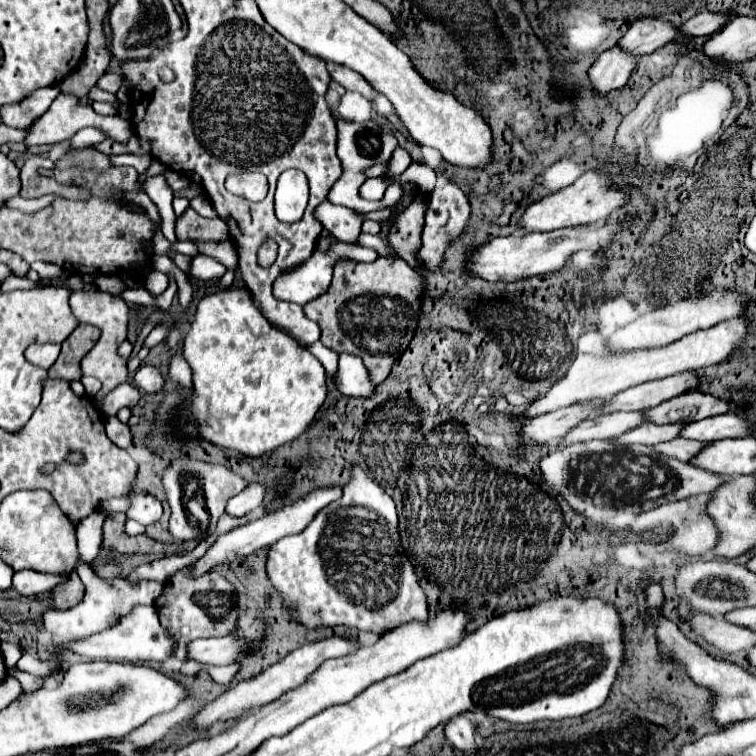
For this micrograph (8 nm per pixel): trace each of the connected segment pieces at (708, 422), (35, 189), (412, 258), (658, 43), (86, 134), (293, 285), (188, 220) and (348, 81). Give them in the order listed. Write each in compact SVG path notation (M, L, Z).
M724 413L724 415L714 415L708 419L684 425L684 429L680 431L680 437L712 443L728 437L746 437L748 433L750 433L750 425L746 419L740 419L734 413Z
M40 155L28 158L20 170L20 196L25 198L39 198L46 193L58 193L68 199L86 199L90 193L80 187L66 187L58 185L44 169L51 170L54 163L47 157Z
M416 195L416 199L406 207L406 211L396 219L394 229L390 233L390 239L392 239L390 247L404 261L408 261L410 267L418 267L416 255L420 251L420 233L424 227L424 213L428 207L428 203L424 199L428 199L428 197Z
M642 19L636 21L624 33L624 37L618 39L616 45L620 49L626 49L628 53L634 53L634 57L640 59L642 55L648 55L670 43L674 35L676 35L676 27L672 27L670 23L658 19Z
M86 127L76 137L70 139L70 149L82 149L82 147L88 147L92 143L100 143L102 139L106 139L106 135L102 131L92 129L92 127Z
M334 241L326 251L316 251L308 261L304 261L304 265L284 273L280 279L276 279L273 285L273 294L277 299L294 302L305 305L310 299L314 299L316 295L322 295L332 279L332 269L336 265L338 259L348 259L348 261L376 261L378 253L374 249L366 249L366 247L358 247L354 243L342 243L342 241Z
M188 207L186 213L176 221L176 237L180 241L190 241L190 239L222 241L228 239L228 227L220 217L204 219L192 207Z
M328 63L328 71L330 71L332 81L340 83L348 91L358 91L360 95L364 95L370 101L374 99L374 89L366 83L366 79L360 73L352 71L352 69L344 67L344 65L332 65L332 63Z

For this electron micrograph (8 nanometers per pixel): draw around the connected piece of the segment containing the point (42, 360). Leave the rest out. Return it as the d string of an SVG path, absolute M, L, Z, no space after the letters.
M32 343L26 349L26 359L42 369L50 369L52 363L56 361L60 353L60 345L58 343Z

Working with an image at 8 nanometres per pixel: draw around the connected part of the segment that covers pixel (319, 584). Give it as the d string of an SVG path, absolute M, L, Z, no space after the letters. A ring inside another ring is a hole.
M356 463L340 499L320 509L298 535L270 545L266 571L296 621L310 629L346 625L382 637L408 621L428 619L426 595L400 545L396 505Z

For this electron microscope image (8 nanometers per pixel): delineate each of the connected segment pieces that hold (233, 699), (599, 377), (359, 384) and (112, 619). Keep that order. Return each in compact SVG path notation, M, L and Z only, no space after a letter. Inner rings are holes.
M328 637L328 639L322 639L322 641L316 641L316 643L308 643L296 651L292 651L290 655L286 655L282 661L274 663L272 667L268 667L264 673L248 679L248 681L240 681L236 687L230 687L226 689L216 701L212 701L210 705L206 705L198 715L196 715L196 727L204 729L204 727L212 727L212 725L218 725L228 721L228 719L234 719L234 717L242 717L246 713L250 713L252 709L258 709L270 701L276 701L276 697L282 697L288 689L294 689L296 685L302 685L306 681L306 677L310 673L314 673L326 659L334 659L334 657L342 657L344 653L352 653L360 647L360 641L354 641L354 639L346 639L346 637Z
M734 317L728 321L722 321L710 329L698 331L698 333L690 333L688 337L682 337L680 341L674 341L666 347L660 349L648 349L648 351L632 351L632 353L618 353L612 355L606 351L606 341L600 333L592 331L586 333L578 339L578 351L576 357L572 361L572 365L568 367L566 375L554 383L544 395L540 395L538 399L534 399L528 409L520 415L524 419L532 419L574 403L588 403L588 401L602 401L602 399L610 399L616 393L652 381L652 379L664 379L676 373L684 373L684 371L696 371L708 365L716 365L722 359L726 359L734 349L738 349L738 345L742 343L744 335L746 335L746 319Z
M340 353L334 383L342 395L350 395L350 397L370 397L376 387L372 385L370 375L362 365L360 357L350 353Z
M80 565L76 573L86 589L84 599L76 607L70 607L66 611L44 613L44 627L52 634L53 644L60 649L70 649L68 647L70 643L100 633L108 627L114 627L120 621L120 617L128 615L136 605L154 605L154 601L160 597L166 585L164 581L152 581L152 579L140 579L140 581L130 581L128 577L102 579L90 569L90 565Z

